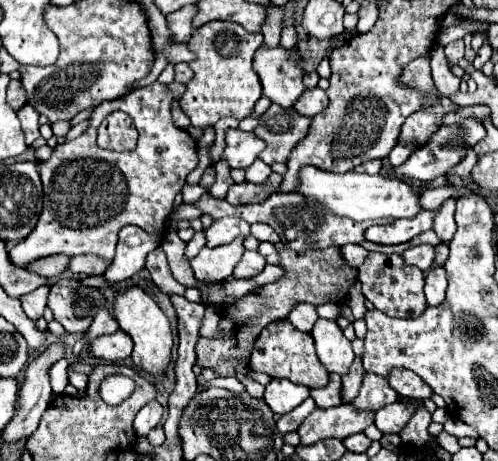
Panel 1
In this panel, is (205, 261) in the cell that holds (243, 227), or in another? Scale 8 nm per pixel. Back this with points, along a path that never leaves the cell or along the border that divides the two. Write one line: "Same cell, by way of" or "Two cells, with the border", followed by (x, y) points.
Two cells, with the border (206, 247), (217, 248), (218, 246), (225, 246), (226, 244), (230, 244), (230, 242), (233, 242), (236, 238), (239, 237), (245, 239)

